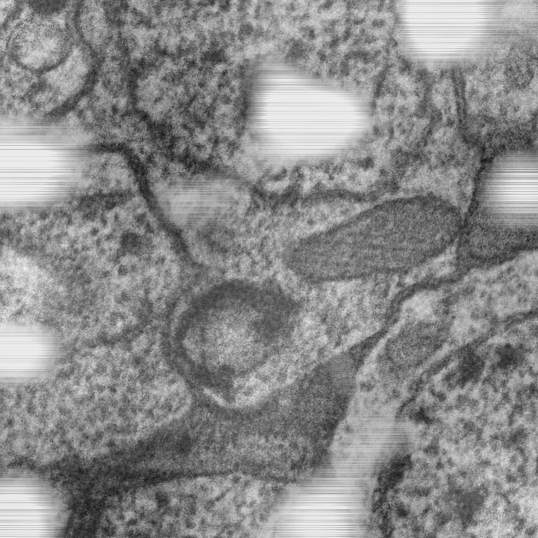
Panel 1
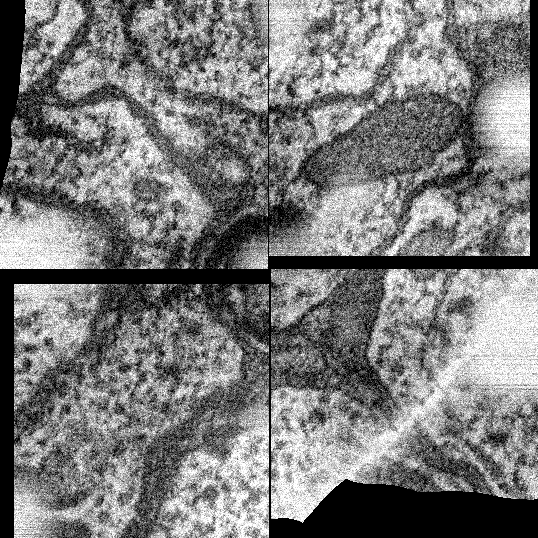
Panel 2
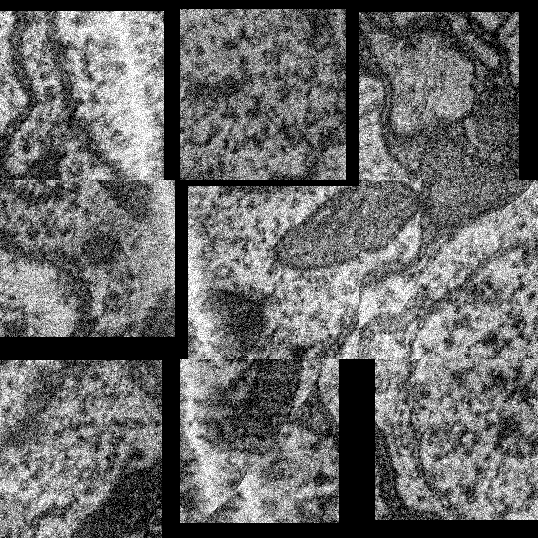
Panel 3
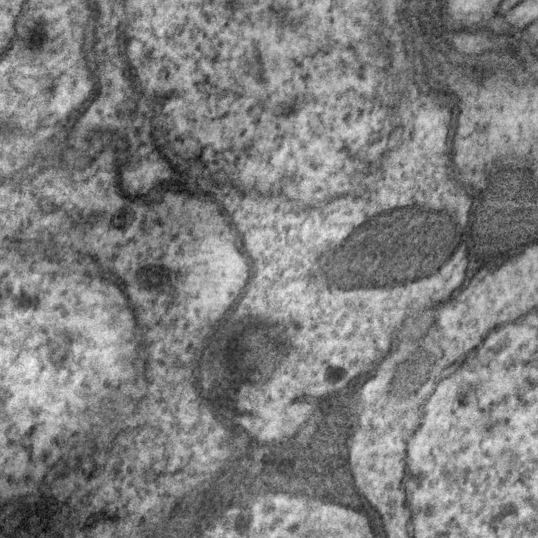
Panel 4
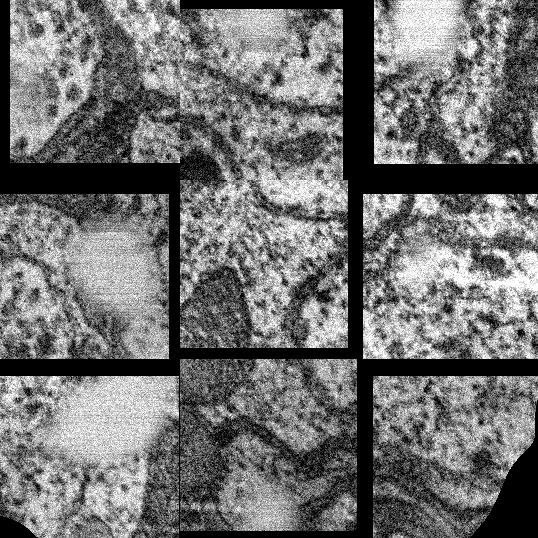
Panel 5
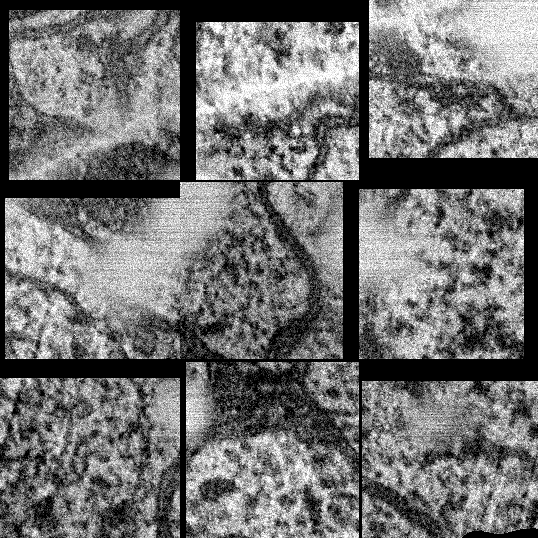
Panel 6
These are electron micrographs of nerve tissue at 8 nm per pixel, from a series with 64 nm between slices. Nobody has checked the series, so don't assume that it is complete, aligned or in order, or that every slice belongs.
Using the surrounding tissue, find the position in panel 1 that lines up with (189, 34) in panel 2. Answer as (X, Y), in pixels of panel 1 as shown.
(195, 95)

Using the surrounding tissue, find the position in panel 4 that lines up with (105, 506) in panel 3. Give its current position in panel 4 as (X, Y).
(157, 510)

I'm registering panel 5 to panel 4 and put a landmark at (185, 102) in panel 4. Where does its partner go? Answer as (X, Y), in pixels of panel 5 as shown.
(462, 268)

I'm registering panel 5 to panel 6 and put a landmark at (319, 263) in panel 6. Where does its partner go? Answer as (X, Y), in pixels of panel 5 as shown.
(231, 147)

